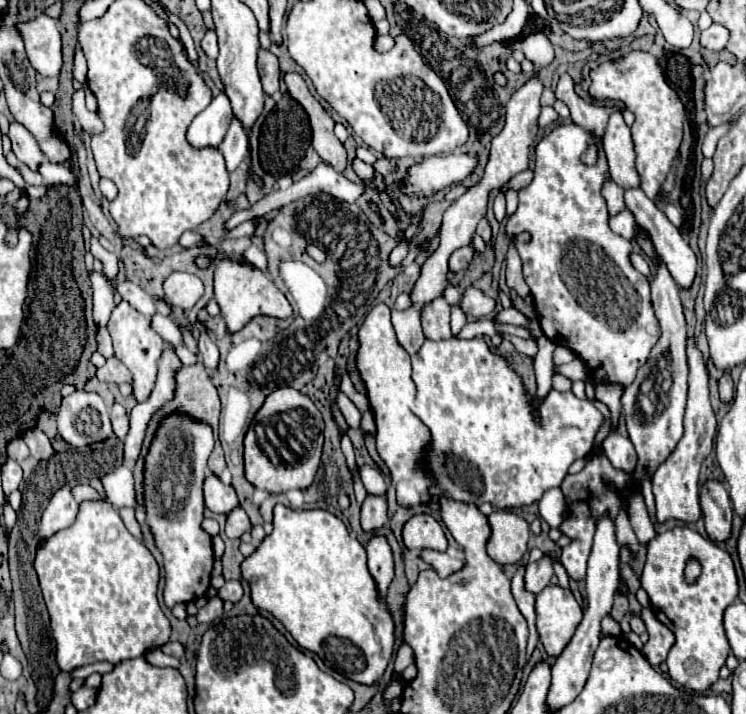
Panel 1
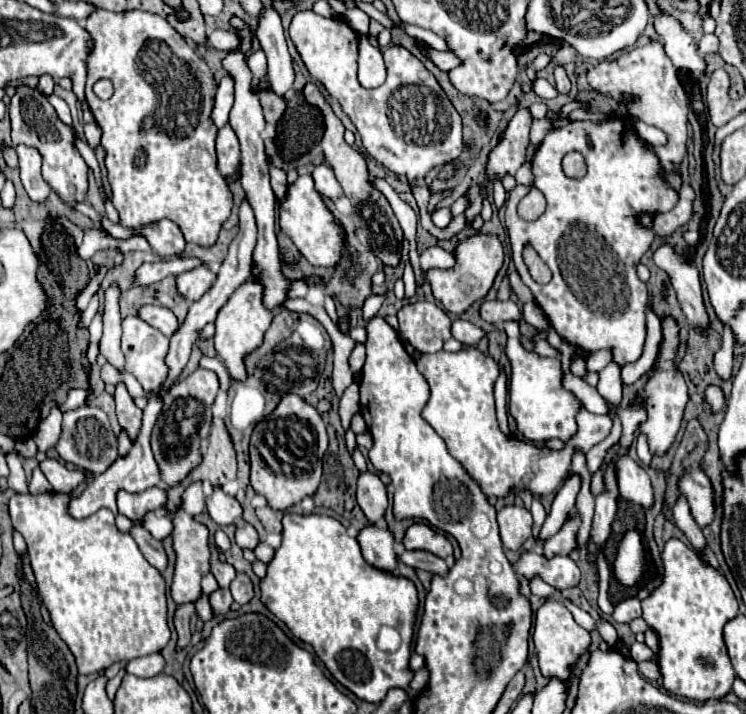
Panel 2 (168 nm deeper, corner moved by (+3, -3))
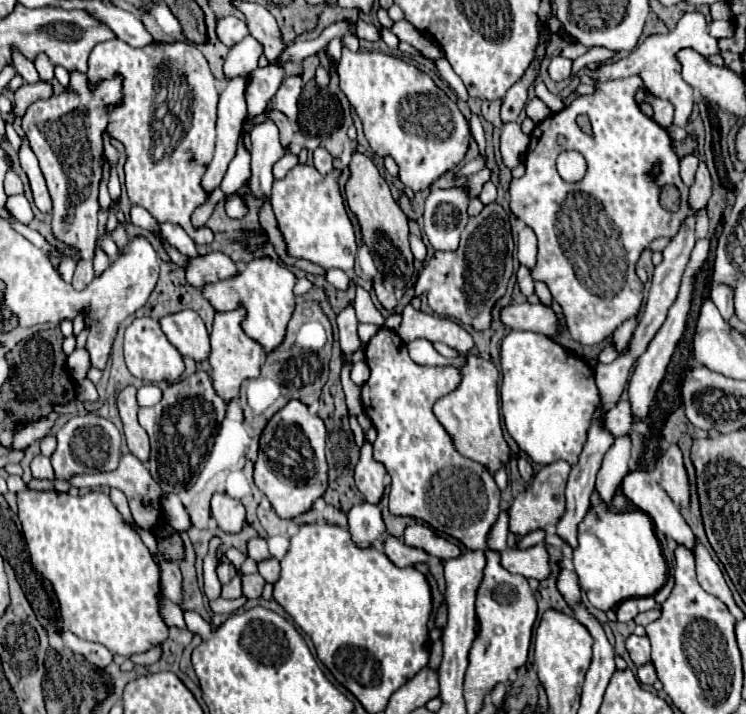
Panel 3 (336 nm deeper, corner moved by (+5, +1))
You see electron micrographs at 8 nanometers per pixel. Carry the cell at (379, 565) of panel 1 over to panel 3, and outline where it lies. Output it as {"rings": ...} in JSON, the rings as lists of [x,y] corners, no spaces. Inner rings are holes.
{"rings":[[[361,502],[359,506],[351,508],[347,516],[349,516],[349,532],[357,546],[371,548],[371,546],[379,546],[385,540],[387,530],[379,506]]]}

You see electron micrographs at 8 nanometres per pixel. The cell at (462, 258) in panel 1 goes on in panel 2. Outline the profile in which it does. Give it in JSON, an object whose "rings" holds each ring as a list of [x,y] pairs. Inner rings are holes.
{"rings":[[[431,246],[425,248],[421,254],[421,268],[429,270],[429,268],[451,268],[455,264],[455,258],[451,258],[451,252],[445,252],[439,246]]]}

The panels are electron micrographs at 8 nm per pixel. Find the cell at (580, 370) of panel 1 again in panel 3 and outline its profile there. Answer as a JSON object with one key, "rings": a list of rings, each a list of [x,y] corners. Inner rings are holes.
{"rings":[[[631,318],[631,320],[623,322],[623,324],[613,332],[613,336],[611,336],[611,344],[615,346],[617,352],[623,352],[623,348],[629,344],[629,338],[631,338],[635,326],[637,326],[637,320]]]}

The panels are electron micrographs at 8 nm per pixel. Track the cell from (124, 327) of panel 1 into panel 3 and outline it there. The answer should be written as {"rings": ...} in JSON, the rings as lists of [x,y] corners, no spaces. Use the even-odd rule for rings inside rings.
{"rings":[[[135,318],[125,330],[125,364],[129,372],[145,382],[177,382],[185,370],[183,356],[179,350],[165,338],[159,322],[153,318]]]}

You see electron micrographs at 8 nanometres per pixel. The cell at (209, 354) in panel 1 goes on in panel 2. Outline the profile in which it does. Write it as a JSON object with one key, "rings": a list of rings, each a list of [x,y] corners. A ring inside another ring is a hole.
{"rings":[[[111,364],[101,366],[101,378],[105,384],[115,384],[115,382],[119,382],[119,378],[123,378],[123,382],[127,384],[129,394],[133,398],[137,398],[137,396],[149,398],[153,394],[161,396],[163,408],[159,414],[159,422],[155,424],[153,434],[151,434],[151,450],[153,450],[153,456],[157,460],[161,480],[165,482],[165,486],[181,484],[187,478],[187,474],[201,464],[203,450],[207,448],[207,438],[211,432],[211,420],[213,420],[211,406],[215,402],[217,390],[219,390],[217,374],[211,370],[205,370],[205,368],[197,368],[193,374],[187,376],[187,380],[173,384],[167,392],[163,392],[163,390],[143,392],[141,384],[135,380],[133,374],[127,374],[127,372],[119,374],[119,370],[115,370]]]}

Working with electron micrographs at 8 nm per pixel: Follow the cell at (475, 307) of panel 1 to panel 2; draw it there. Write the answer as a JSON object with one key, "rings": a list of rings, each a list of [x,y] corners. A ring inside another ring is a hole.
{"rings":[[[495,300],[495,302],[483,302],[481,306],[481,318],[491,322],[491,324],[503,324],[507,320],[513,320],[513,322],[519,322],[523,318],[519,306],[511,300],[507,302],[501,302],[501,300]]]}

